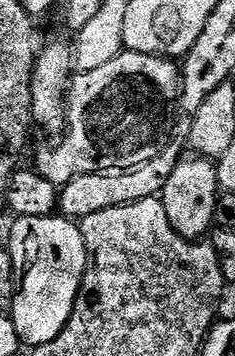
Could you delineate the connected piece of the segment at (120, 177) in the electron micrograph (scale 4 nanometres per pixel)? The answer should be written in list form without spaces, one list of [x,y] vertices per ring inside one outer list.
[[[172,139],[162,152],[154,155],[154,159],[142,163],[136,169],[78,175],[59,190],[59,212],[69,219],[83,219],[98,215],[98,211],[106,211],[110,207],[122,207],[126,203],[138,203],[151,197],[159,198],[166,187],[166,179],[170,179],[174,167],[178,167],[185,149],[183,140]]]

